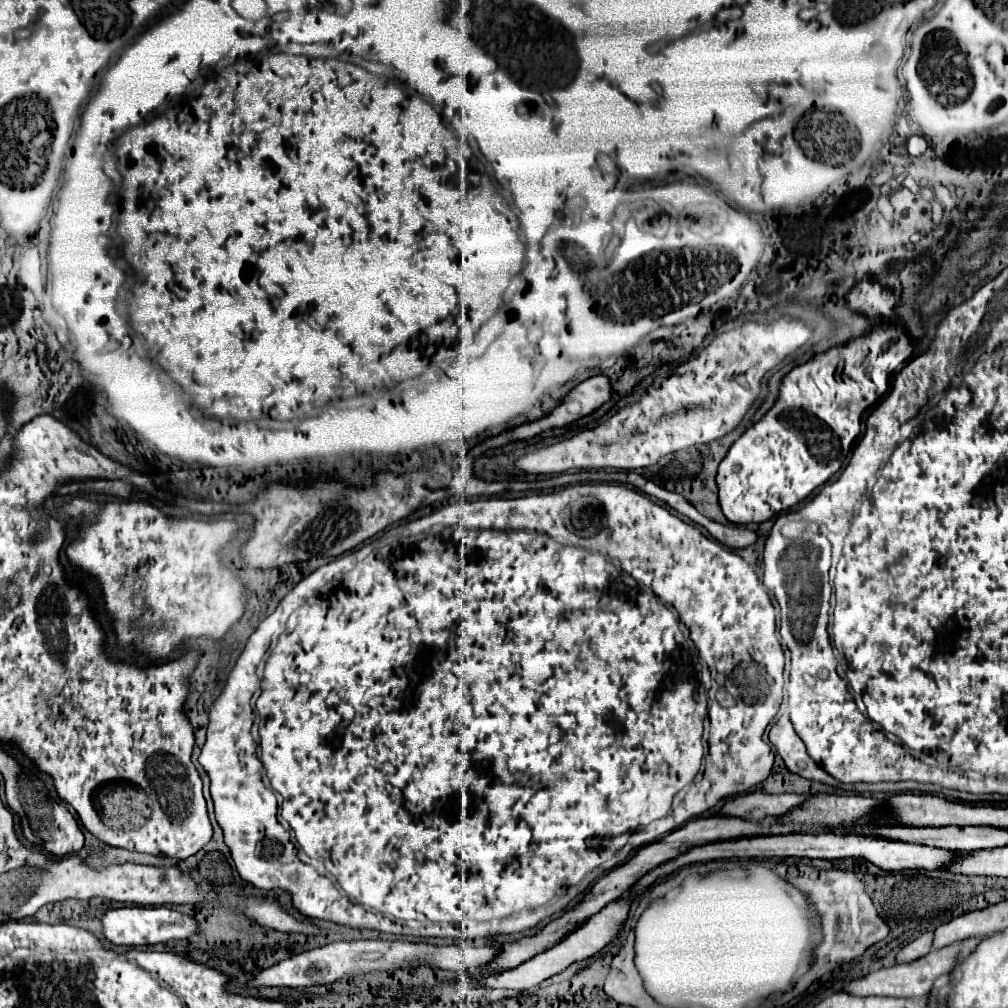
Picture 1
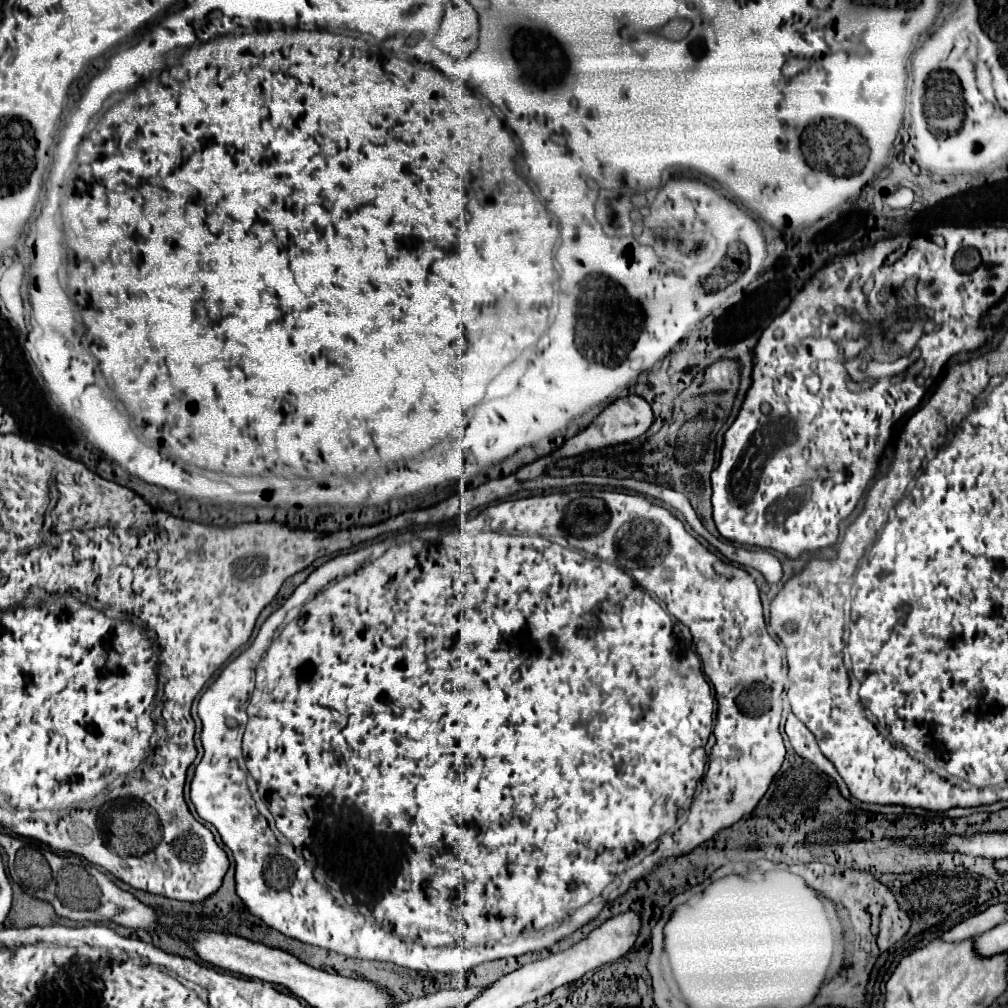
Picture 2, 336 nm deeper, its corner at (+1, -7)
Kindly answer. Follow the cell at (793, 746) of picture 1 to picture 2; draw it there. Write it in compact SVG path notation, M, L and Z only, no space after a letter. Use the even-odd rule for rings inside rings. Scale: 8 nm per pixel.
M788 714L788 720L786 720L786 734L788 734L788 738L790 738L794 750L796 750L802 758L814 762L822 772L826 772L830 778L836 780L840 792L842 792L846 798L852 798L850 792L848 792L848 788L846 788L846 784L844 784L844 780L842 780L840 774L836 772L836 768L834 768L834 766L830 764L830 760L820 752L814 734L812 734L794 714Z

